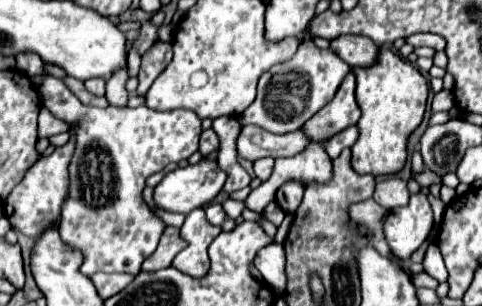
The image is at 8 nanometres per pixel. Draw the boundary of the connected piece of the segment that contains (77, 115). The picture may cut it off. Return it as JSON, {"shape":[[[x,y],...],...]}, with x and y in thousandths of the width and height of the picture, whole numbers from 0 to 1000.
{"shape":[[[35,176],[35,229],[52,229],[56,248],[85,248],[89,268],[81,281],[85,340],[122,392],[135,392],[143,418],[156,425],[156,497],[143,529],[143,634],[127,673],[122,765],[143,804],[164,810],[176,837],[168,869],[176,902],[193,902],[197,889],[255,889],[284,902],[293,889],[293,863],[305,837],[313,837],[326,810],[326,791],[342,752],[342,732],[309,686],[297,654],[301,588],[334,562],[355,529],[388,523],[413,477],[417,392],[400,359],[355,359],[355,366],[322,366],[305,346],[288,353],[189,353],[172,346],[160,314],[114,248],[93,235],[93,209],[77,176]]]}

